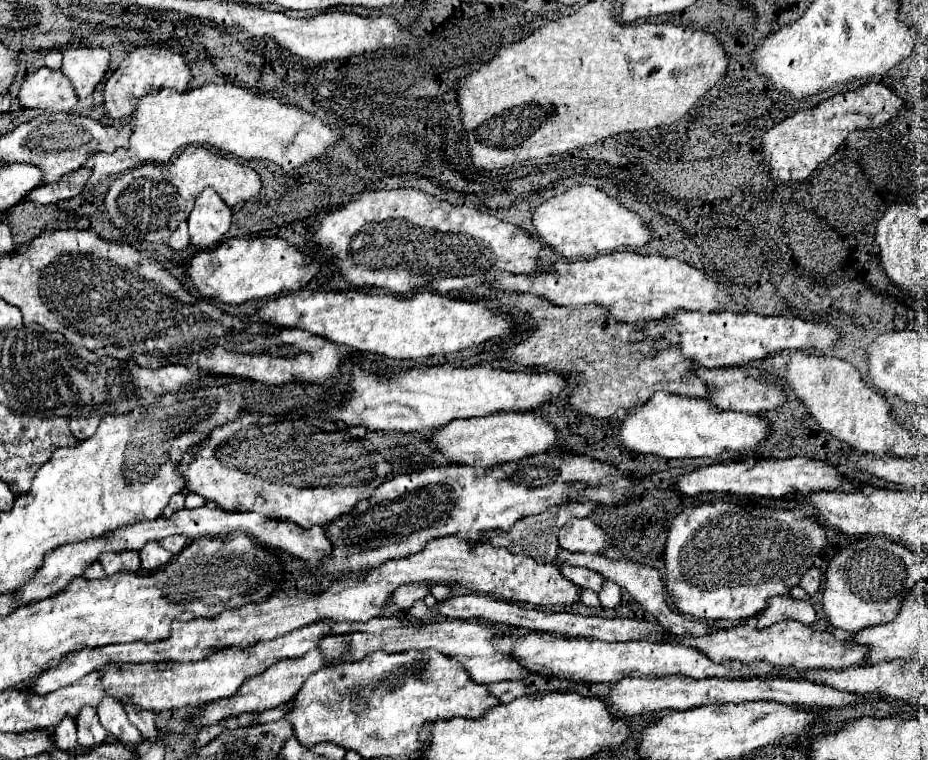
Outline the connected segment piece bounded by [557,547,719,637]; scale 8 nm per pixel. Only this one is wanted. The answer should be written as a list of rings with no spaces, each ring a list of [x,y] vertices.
[[[559,547],[559,557],[557,557],[559,563],[567,563],[567,565],[573,565],[573,567],[587,567],[591,571],[597,571],[601,573],[605,579],[609,581],[615,581],[621,589],[625,589],[645,611],[649,611],[667,631],[671,631],[673,635],[679,635],[679,637],[703,637],[703,635],[709,635],[713,631],[717,631],[719,627],[715,623],[707,623],[707,621],[699,621],[699,619],[691,619],[691,617],[685,617],[685,615],[679,615],[679,613],[673,613],[667,605],[667,599],[665,599],[665,583],[659,575],[657,569],[649,567],[649,565],[643,565],[643,563],[633,563],[633,561],[627,561],[627,559],[609,559],[605,555],[591,555],[591,553],[569,553],[565,549]]]

